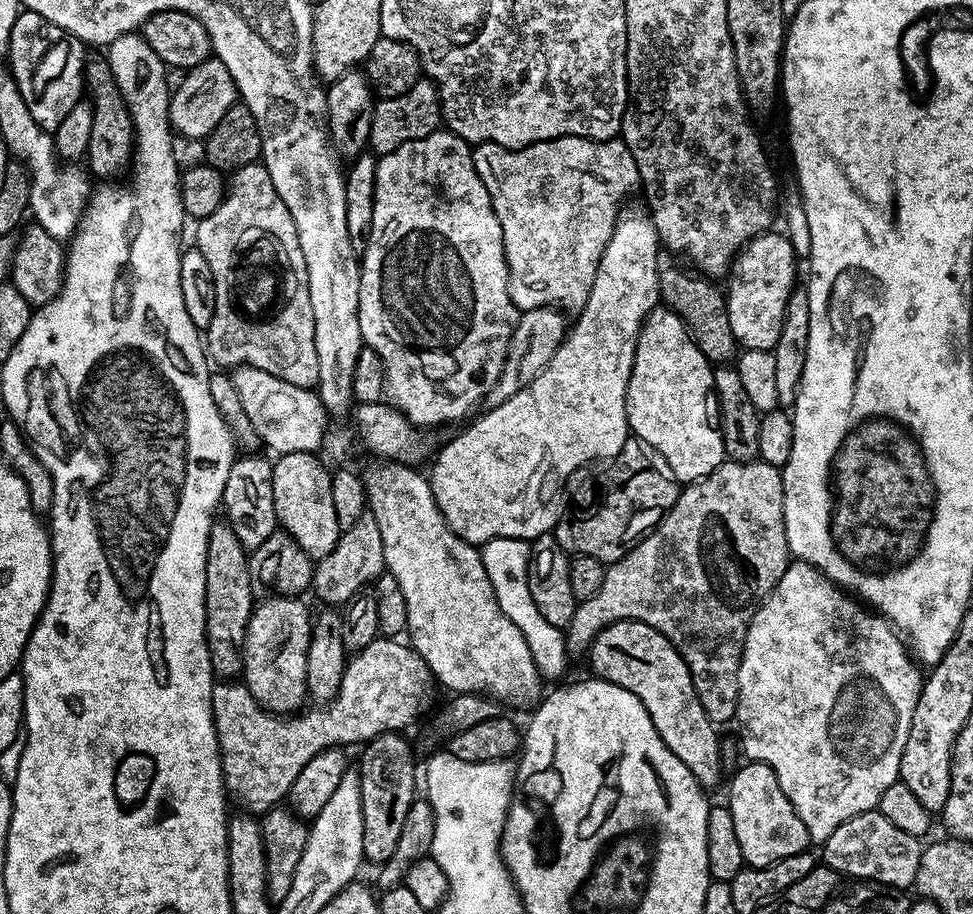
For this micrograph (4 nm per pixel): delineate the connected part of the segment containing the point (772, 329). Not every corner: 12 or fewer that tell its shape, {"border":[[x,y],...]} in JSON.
{"border":[[769,230],[726,277],[741,349],[771,352],[797,287],[797,252]]}

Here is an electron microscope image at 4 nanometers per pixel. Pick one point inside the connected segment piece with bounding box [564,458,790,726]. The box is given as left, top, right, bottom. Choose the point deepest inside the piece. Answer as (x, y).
(699, 576)

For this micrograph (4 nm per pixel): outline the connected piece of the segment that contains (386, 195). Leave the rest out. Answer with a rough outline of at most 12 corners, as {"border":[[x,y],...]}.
{"border":[[472,148],[376,162],[358,326],[417,429],[496,385],[521,311]]}

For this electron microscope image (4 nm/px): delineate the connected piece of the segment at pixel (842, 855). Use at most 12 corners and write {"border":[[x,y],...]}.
{"border":[[879,810],[824,840],[823,867],[908,890],[922,844]]}

